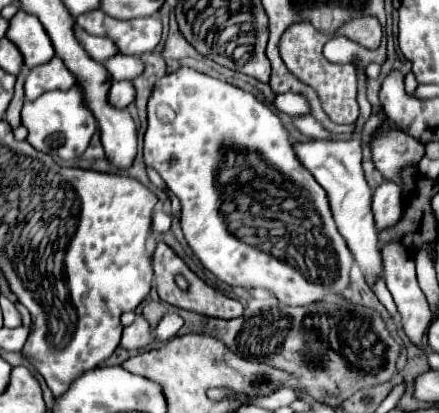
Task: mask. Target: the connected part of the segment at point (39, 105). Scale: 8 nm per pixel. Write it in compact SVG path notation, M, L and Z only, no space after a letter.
M72 86L70 90L52 90L34 102L26 102L22 108L22 124L28 128L28 142L36 150L46 154L56 152L62 160L82 156L96 130L96 120L88 106L84 106L84 98L80 98L80 86Z

